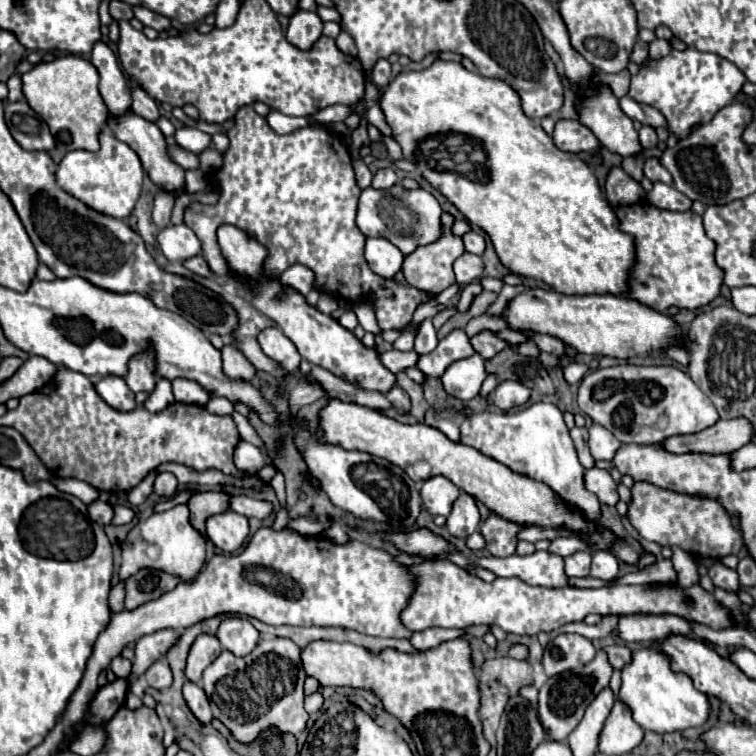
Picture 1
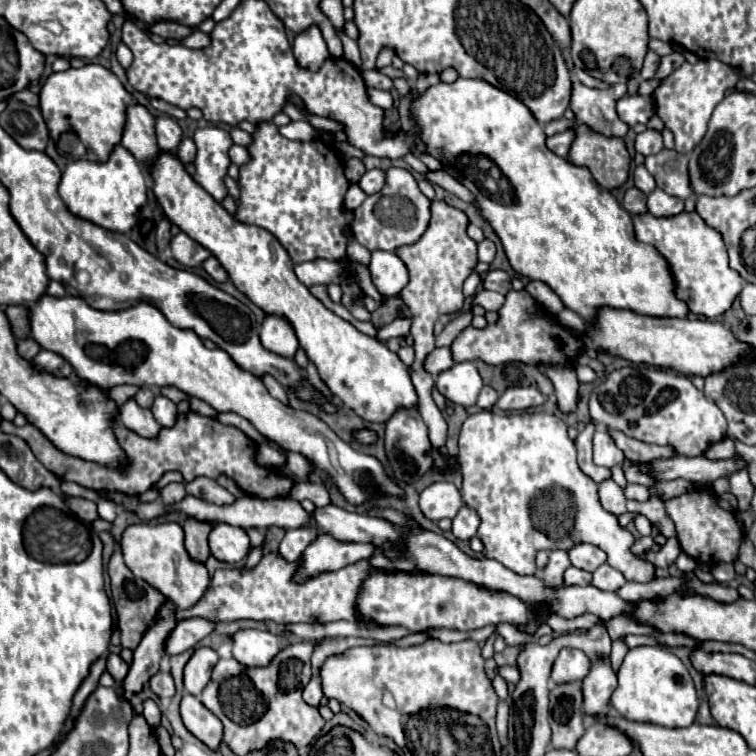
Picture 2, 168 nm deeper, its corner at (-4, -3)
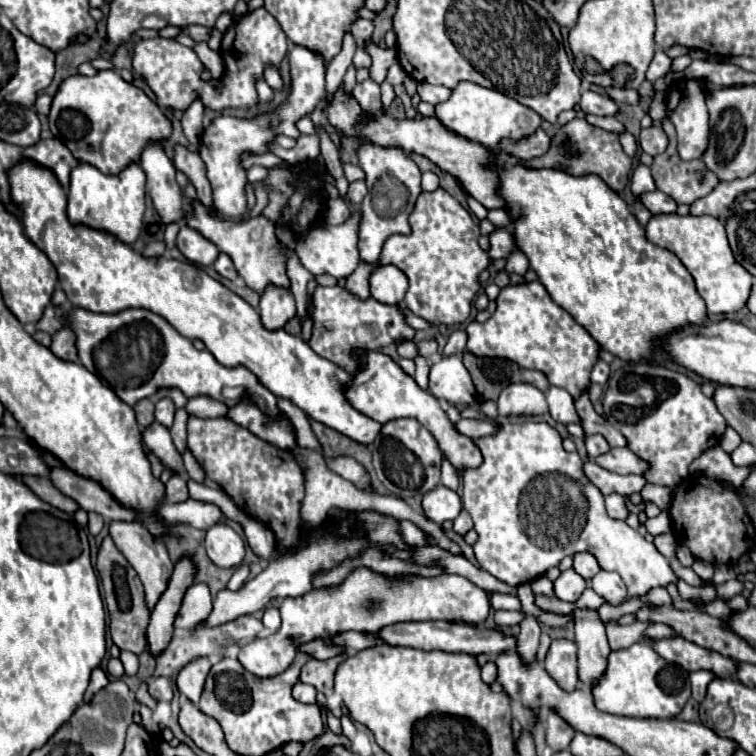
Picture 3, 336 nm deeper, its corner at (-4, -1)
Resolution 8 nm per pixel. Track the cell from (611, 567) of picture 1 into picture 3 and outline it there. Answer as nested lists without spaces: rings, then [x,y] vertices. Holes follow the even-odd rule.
[[[601,569],[591,579],[591,587],[593,587],[593,591],[597,595],[601,595],[611,605],[621,605],[625,601],[625,597],[627,597],[627,587],[623,585],[619,573],[615,573],[615,571]]]

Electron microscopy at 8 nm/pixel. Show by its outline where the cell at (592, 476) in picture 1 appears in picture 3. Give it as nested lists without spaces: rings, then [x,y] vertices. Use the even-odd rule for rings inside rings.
[[[611,493],[605,497],[605,509],[607,509],[609,517],[613,517],[613,519],[627,519],[627,513],[629,513],[623,497],[617,493]]]

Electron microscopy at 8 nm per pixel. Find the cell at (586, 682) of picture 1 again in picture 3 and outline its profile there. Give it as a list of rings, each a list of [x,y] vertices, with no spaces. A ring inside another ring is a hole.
[[[553,709],[547,713],[547,721],[549,721],[549,723],[545,723],[545,727],[547,727],[547,745],[553,751],[569,749],[569,743],[575,735],[575,729]]]

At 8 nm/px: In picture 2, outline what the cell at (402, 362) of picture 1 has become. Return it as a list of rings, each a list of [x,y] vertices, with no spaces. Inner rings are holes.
[[[441,347],[441,349],[435,349],[427,361],[425,361],[425,369],[431,373],[431,375],[439,375],[441,371],[449,369],[453,365],[453,359],[451,359],[451,347]]]

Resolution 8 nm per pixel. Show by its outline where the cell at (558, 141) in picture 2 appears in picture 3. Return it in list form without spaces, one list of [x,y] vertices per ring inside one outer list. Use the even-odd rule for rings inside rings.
[[[537,129],[529,139],[523,139],[519,143],[501,141],[501,149],[505,149],[507,153],[511,153],[515,157],[521,157],[521,159],[541,157],[549,151],[549,145],[551,145],[551,137],[543,129]]]

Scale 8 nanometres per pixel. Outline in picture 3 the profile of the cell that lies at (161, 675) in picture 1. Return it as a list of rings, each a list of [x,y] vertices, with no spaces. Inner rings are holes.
[[[155,677],[153,681],[149,681],[149,693],[157,701],[171,701],[173,699],[171,681],[167,677]]]

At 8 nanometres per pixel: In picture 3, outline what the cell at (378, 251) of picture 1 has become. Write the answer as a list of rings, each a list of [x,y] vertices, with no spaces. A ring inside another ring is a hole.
[[[377,265],[369,277],[371,297],[379,303],[397,305],[403,301],[405,291],[409,287],[407,275],[395,265]]]

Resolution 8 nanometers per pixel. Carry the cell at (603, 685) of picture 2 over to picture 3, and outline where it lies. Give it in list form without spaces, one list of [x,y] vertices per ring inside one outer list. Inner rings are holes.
[[[575,609],[575,643],[579,649],[579,679],[583,685],[593,687],[607,669],[607,657],[611,653],[605,637],[605,625],[601,623],[597,611],[593,609]]]

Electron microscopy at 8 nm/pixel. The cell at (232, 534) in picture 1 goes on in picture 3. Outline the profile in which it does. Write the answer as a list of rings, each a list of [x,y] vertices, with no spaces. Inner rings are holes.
[[[225,523],[207,529],[205,549],[209,559],[219,567],[239,567],[245,557],[245,541]]]

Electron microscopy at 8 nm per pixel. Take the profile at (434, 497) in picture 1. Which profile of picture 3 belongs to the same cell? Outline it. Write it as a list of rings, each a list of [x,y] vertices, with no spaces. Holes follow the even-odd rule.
[[[437,485],[433,491],[429,491],[423,497],[423,511],[433,523],[441,525],[443,521],[455,519],[459,515],[461,497],[453,489],[445,485]]]

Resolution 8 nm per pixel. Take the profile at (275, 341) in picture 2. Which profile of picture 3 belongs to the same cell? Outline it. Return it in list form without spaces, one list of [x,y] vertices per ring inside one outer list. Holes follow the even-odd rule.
[[[267,289],[259,303],[261,323],[267,331],[279,331],[295,317],[295,299],[287,289]]]

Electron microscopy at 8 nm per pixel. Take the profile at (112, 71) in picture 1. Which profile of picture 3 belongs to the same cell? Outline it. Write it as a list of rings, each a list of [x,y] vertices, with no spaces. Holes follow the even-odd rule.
[[[147,143],[139,159],[141,169],[147,175],[147,193],[153,199],[157,213],[163,223],[183,219],[183,193],[175,181],[175,167],[165,155],[161,143]]]

